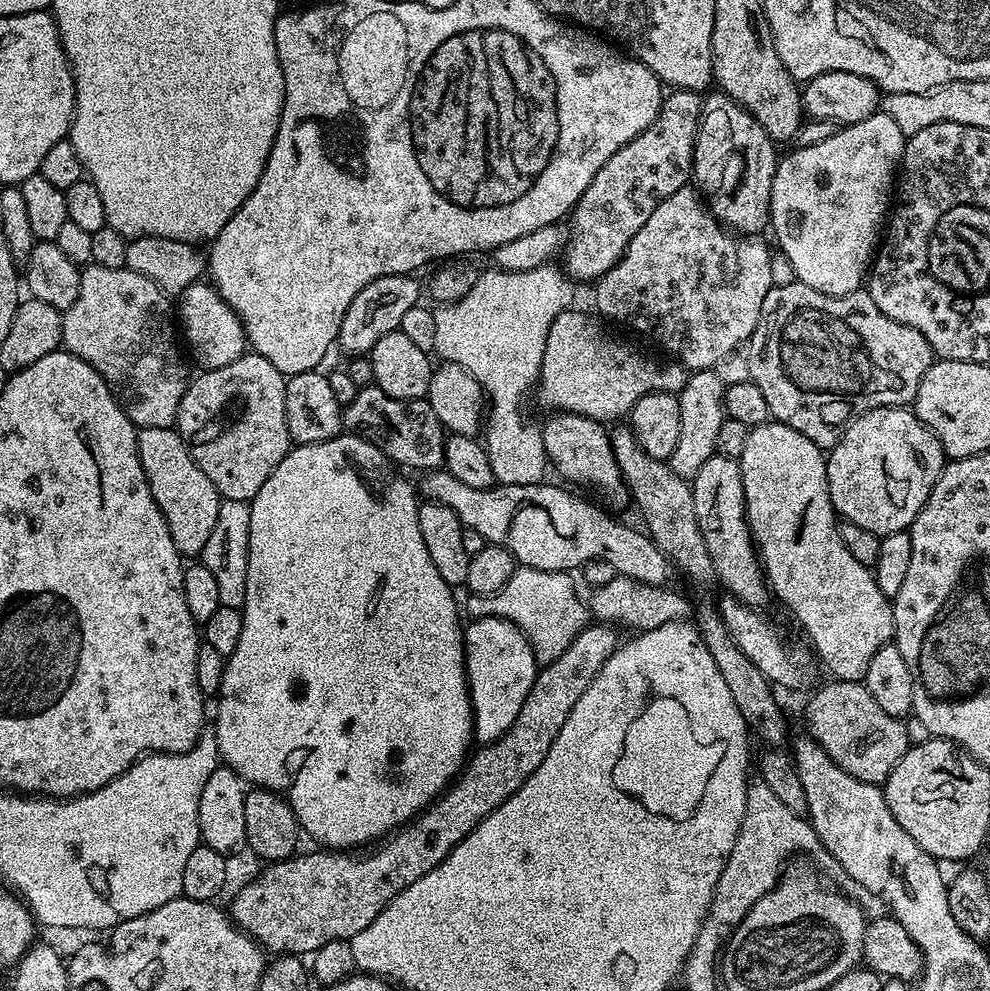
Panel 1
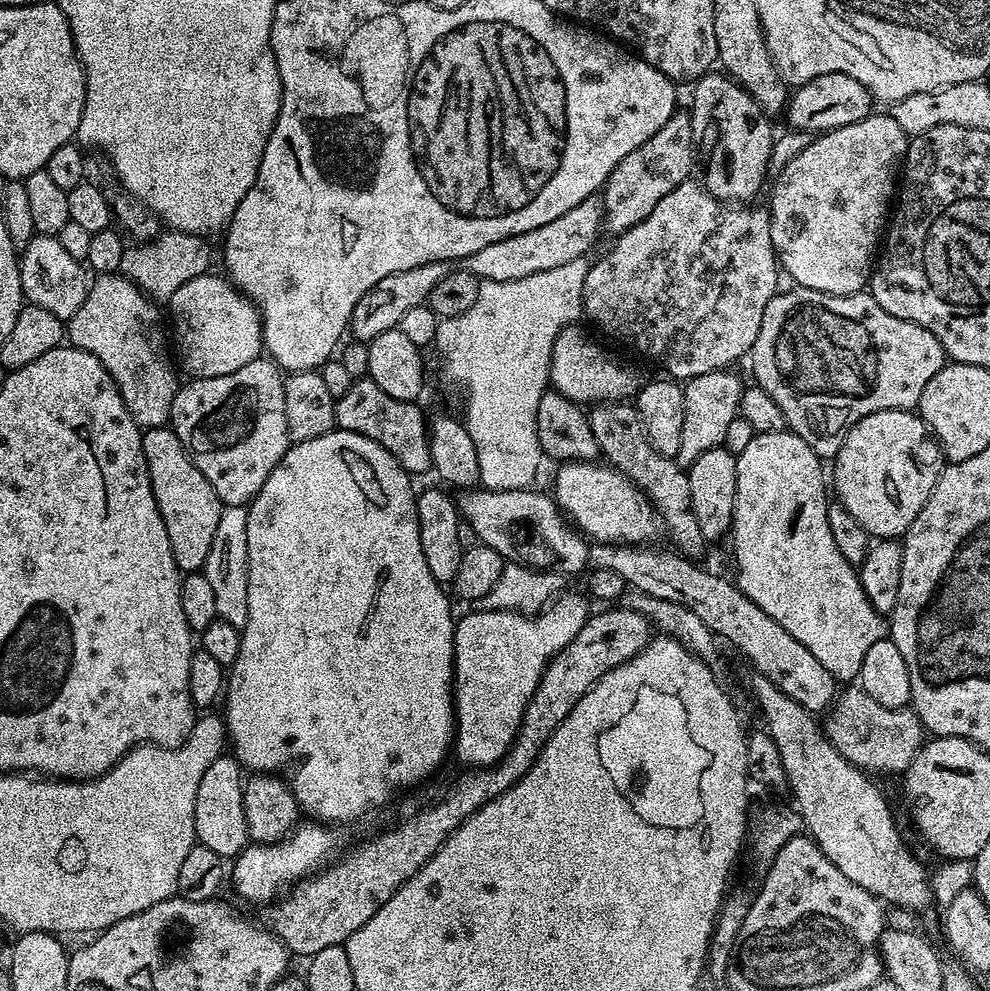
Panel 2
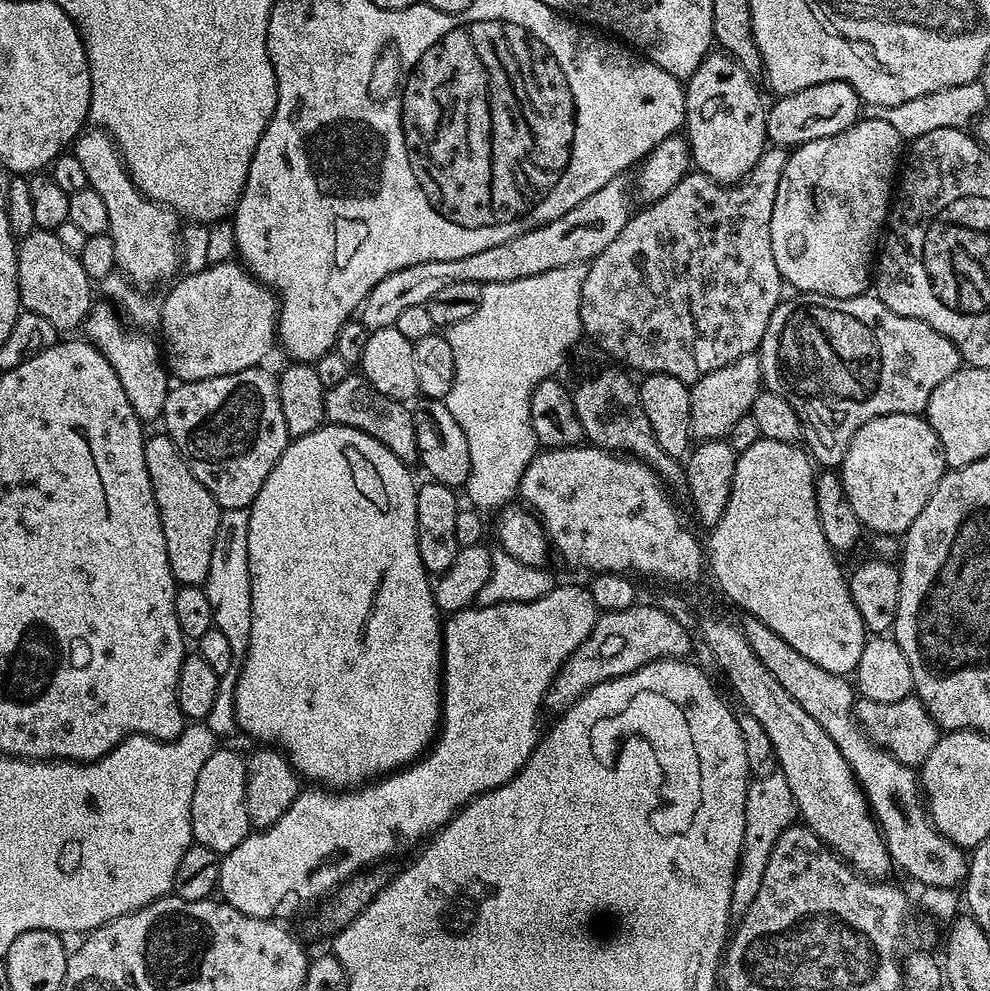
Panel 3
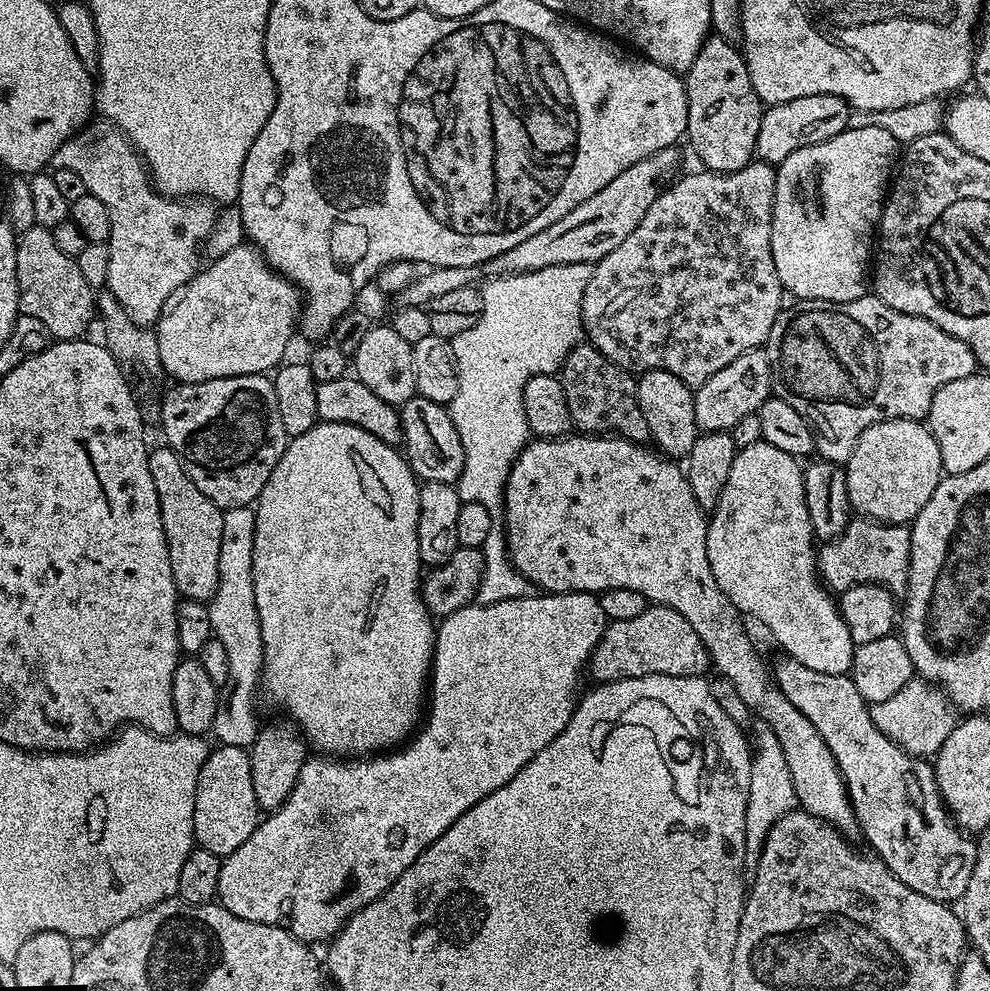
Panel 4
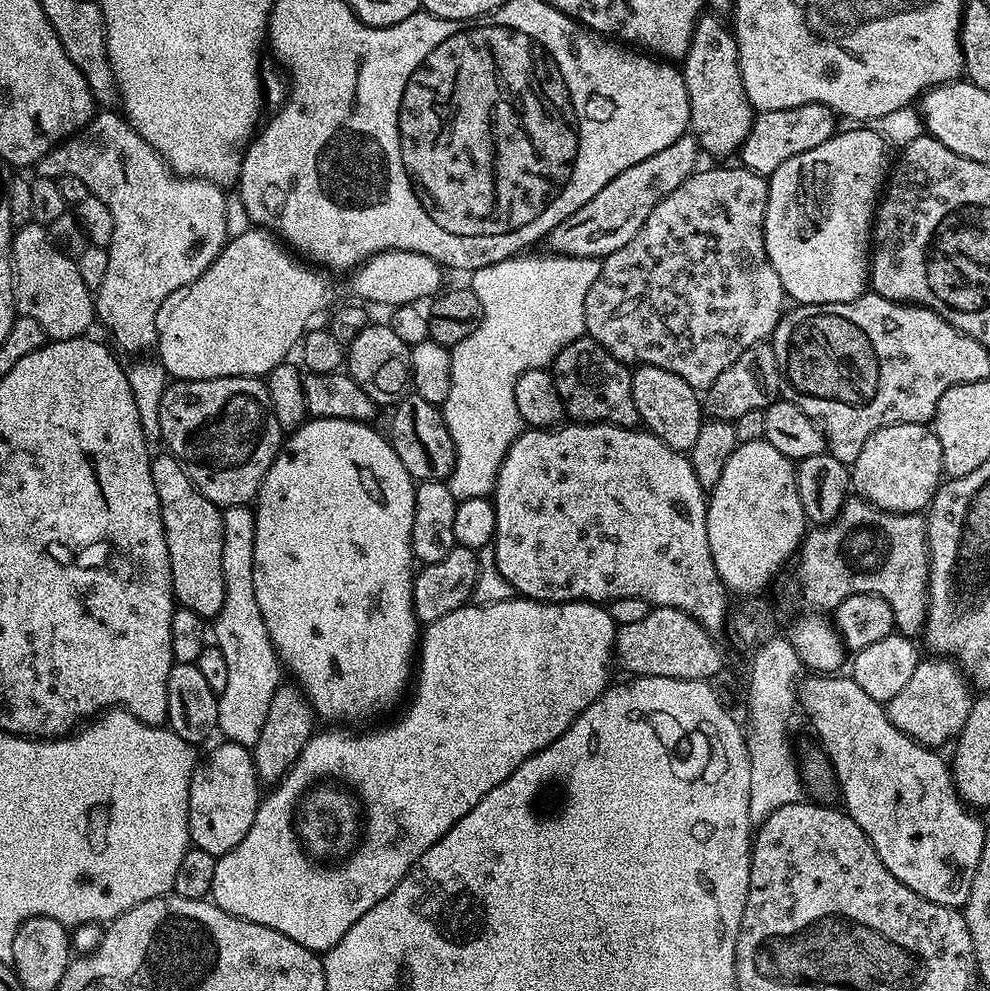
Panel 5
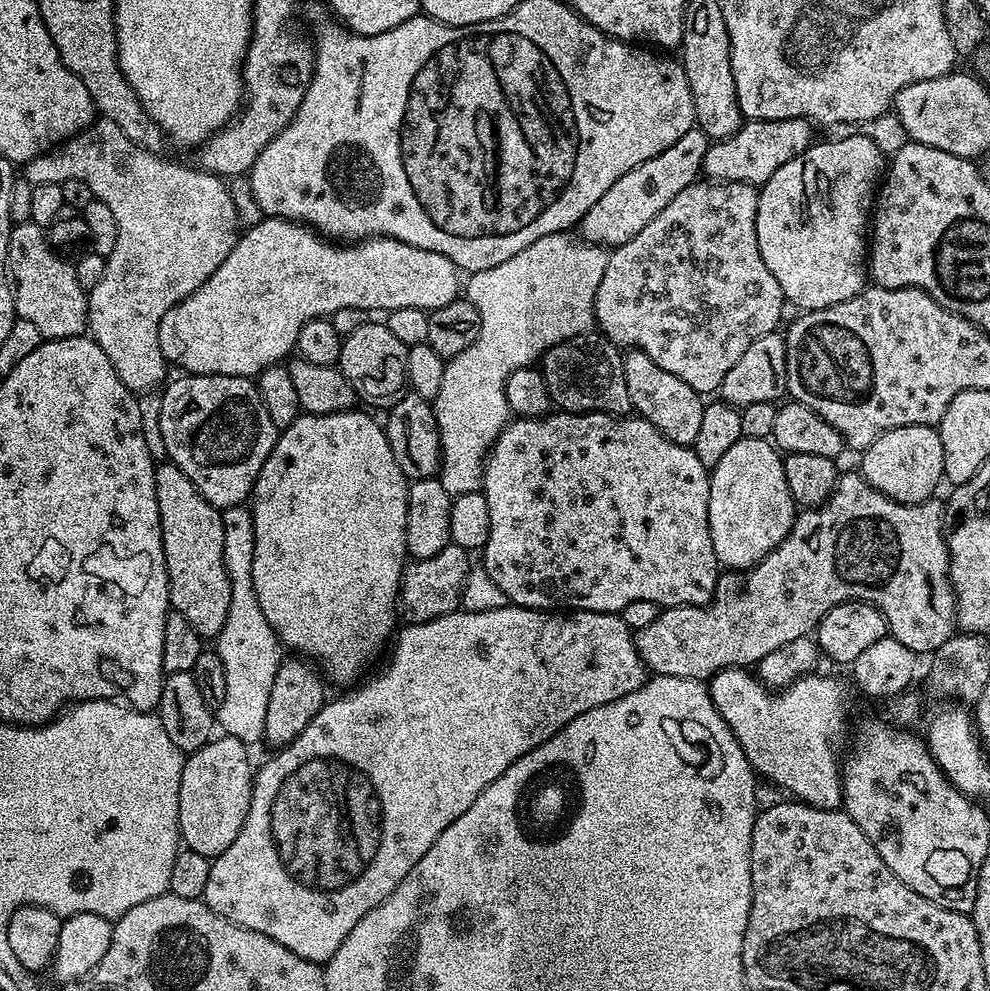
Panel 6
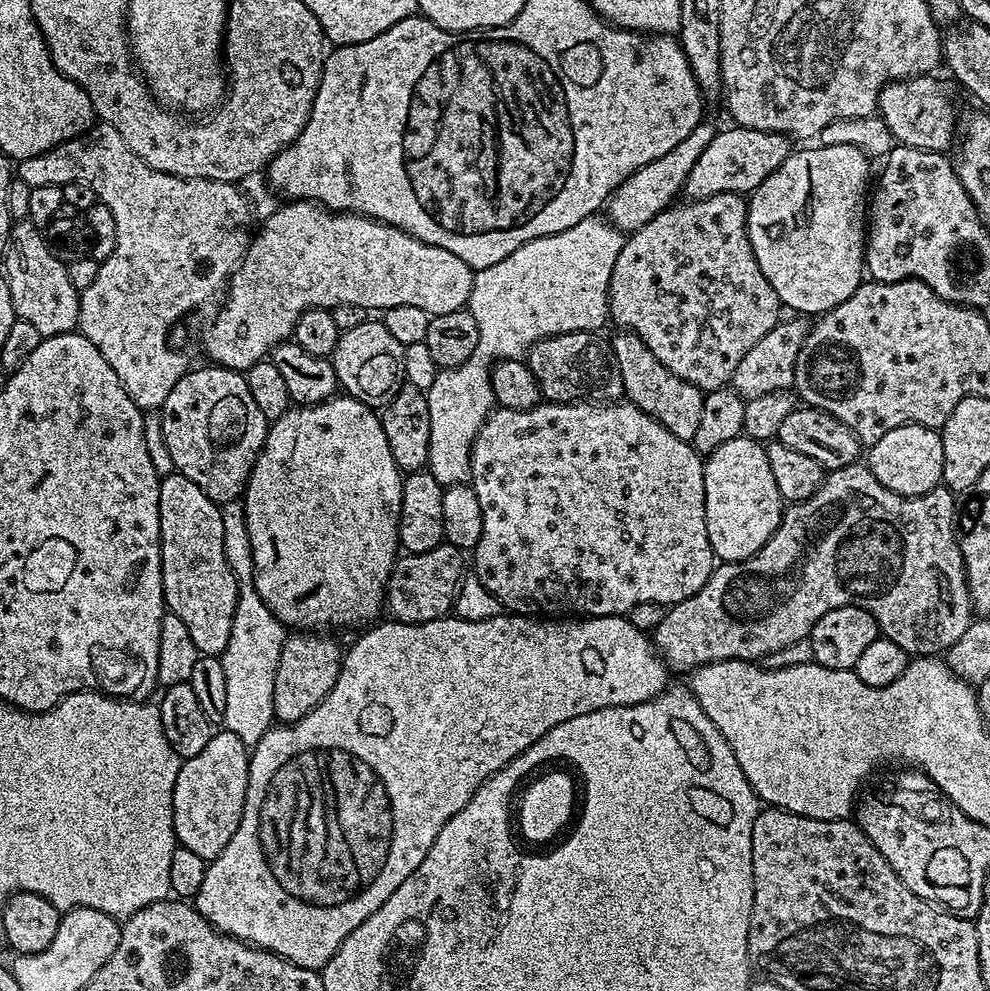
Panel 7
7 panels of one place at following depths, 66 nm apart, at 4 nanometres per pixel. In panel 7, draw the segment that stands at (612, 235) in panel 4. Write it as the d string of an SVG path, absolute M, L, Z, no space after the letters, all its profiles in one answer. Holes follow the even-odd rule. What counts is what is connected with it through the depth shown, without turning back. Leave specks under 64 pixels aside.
M702 122L694 126L694 130L690 130L690 134L682 138L678 146L674 146L674 150L669 150L668 153L662 154L662 158L642 166L642 170L630 174L626 182L622 182L612 191L606 205L606 216L613 226L625 234L637 232L642 226L646 226L646 222L650 222L659 212L669 207L677 199L676 195L681 195L690 170L694 170L694 162L698 162L698 157L716 137L717 125L708 123Z

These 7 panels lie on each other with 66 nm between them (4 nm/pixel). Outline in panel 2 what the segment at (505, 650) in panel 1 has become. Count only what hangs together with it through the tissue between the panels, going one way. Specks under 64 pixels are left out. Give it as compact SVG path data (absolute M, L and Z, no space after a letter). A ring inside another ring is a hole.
M561 591L543 610L535 614L525 614L522 612L477 612L469 610L464 617L455 621L456 629L454 630L454 756L457 756L462 763L468 764L469 769L473 768L491 768L508 753L508 747L514 742L514 738L520 729L520 723L524 717L526 706L530 702L530 698L534 694L534 690L538 686L538 682L542 678L544 669L548 667L551 660L561 652L561 650L569 644L570 641L577 636L582 630L582 626L588 620L590 609L588 604L576 592Z

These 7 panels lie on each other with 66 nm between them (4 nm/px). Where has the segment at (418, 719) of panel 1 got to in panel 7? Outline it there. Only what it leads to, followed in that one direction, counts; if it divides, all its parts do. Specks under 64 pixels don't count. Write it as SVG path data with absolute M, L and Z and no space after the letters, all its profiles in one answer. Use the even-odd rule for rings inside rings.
M337 394L320 404L293 406L282 418L271 421L264 439L264 449L252 467L248 485L244 487L244 517L246 530L250 530L250 550L254 558L252 581L266 606L283 622L288 630L332 630L328 628L352 628L355 624L367 625L375 621L386 600L386 589L392 568L396 565L400 546L400 511L402 510L402 486L404 476L390 454L390 442L386 442L380 416L368 405L347 394Z

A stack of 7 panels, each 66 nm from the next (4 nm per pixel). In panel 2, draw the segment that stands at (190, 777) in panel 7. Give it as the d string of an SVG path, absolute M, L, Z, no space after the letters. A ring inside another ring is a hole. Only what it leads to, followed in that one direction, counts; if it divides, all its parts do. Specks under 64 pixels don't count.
M221 754L214 762L210 762L206 774L202 774L202 782L198 782L198 798L194 798L197 841L214 850L214 854L225 858L239 856L250 844L246 830L246 814L242 810L245 779L242 765L235 755Z

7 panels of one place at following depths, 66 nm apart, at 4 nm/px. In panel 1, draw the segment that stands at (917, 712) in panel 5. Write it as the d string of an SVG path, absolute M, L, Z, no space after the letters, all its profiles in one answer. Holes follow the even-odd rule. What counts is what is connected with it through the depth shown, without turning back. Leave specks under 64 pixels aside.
M833 679L831 683L825 688L817 687L811 693L812 701L804 708L807 735L818 742L818 746L822 746L822 750L826 750L832 761L846 770L846 774L867 784L883 785L890 770L894 770L908 753L910 743L905 721L886 714L886 710L870 698L870 690L863 682Z

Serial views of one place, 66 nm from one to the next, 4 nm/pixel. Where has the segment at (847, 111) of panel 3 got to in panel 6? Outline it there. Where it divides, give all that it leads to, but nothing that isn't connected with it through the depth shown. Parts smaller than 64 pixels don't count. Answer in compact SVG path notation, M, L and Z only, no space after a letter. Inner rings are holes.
M802 118L744 120L733 136L709 143L702 169L703 175L712 182L729 180L762 186L772 177L774 170L782 170L782 166L786 166L790 158L798 158L798 154L802 154L811 146L814 142L812 131L812 121Z

